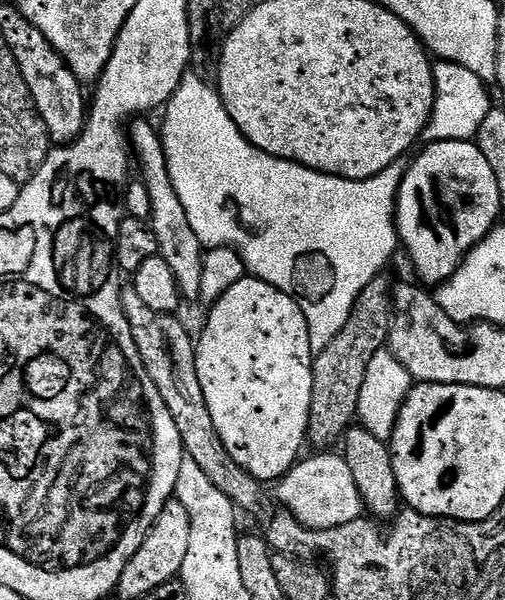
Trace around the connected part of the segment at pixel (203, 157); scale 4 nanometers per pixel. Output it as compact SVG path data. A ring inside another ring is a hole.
M188 74L165 105L166 121L160 124L160 135L166 145L166 161L184 202L184 214L196 230L203 249L235 248L246 264L249 275L268 282L288 293L304 310L314 353L324 350L348 322L348 314L356 306L356 298L383 271L394 251L399 251L396 209L401 181L394 174L373 176L366 181L345 180L329 176L297 164L281 160L260 150L232 122L222 97L213 83Z

